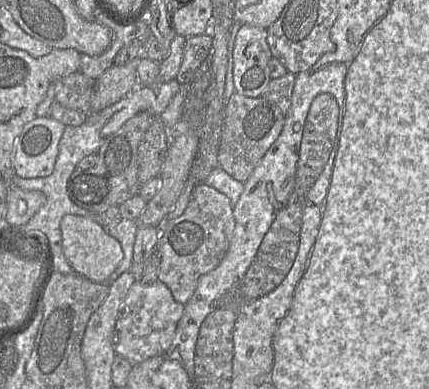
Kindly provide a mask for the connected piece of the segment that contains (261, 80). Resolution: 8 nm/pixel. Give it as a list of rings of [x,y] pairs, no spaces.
[[[242,25],[236,35],[232,56],[235,92],[249,98],[261,97],[271,80],[269,61],[273,58],[267,30]]]

